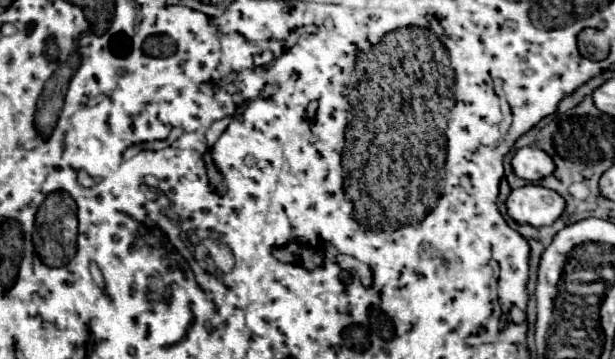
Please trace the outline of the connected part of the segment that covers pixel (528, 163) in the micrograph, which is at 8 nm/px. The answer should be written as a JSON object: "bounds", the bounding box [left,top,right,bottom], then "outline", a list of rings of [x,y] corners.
{"bounds":[512,147,554,181],"outline":[[[522,147],[512,157],[514,175],[528,181],[540,181],[554,171],[554,161],[538,147]]]}

